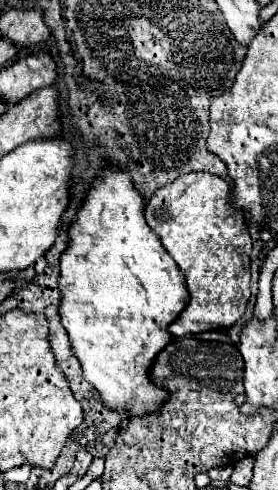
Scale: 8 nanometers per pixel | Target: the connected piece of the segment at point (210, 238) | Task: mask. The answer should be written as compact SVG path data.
M196 171L196 173L182 175L174 183L160 187L146 203L146 221L150 229L160 235L164 249L174 257L176 265L186 275L186 285L190 293L188 305L178 315L178 319L168 327L168 331L174 337L212 331L212 329L228 329L242 317L246 303L250 299L248 253L252 251L252 239L248 235L248 225L244 221L242 211L236 211L228 203L228 191L230 191L230 185L224 179L212 173Z

